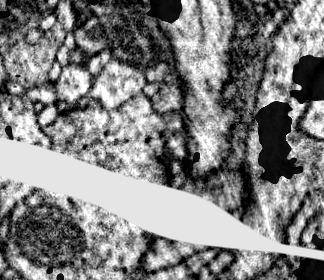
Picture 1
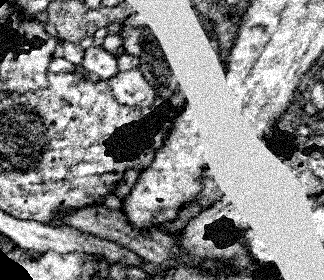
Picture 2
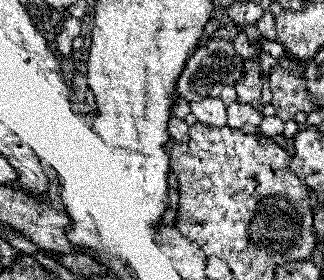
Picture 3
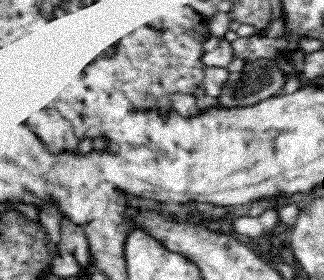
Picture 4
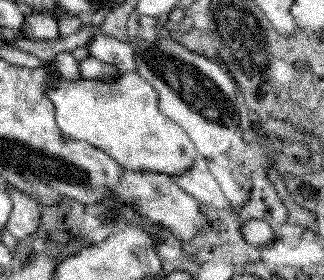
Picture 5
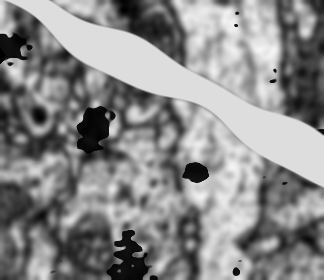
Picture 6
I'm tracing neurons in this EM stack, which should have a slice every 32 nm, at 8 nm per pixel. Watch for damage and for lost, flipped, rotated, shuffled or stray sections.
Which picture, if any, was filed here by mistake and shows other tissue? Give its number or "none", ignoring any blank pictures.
5

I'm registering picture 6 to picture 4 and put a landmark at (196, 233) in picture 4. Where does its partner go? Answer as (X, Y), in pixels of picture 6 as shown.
(321, 69)

